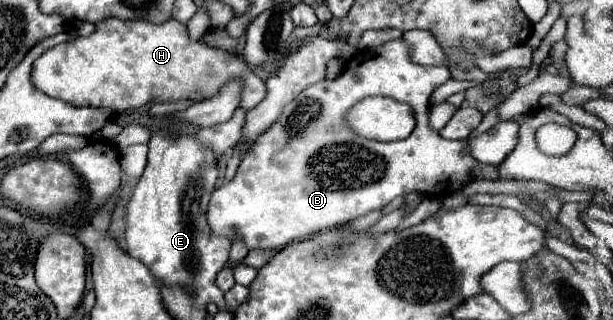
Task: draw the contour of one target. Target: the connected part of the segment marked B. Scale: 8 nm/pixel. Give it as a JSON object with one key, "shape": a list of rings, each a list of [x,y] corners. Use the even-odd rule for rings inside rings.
{"shape":[[[407,31],[403,33],[403,41],[387,41],[375,49],[357,51],[347,61],[345,71],[337,79],[323,79],[303,89],[303,93],[299,93],[291,103],[285,105],[275,125],[261,133],[251,145],[251,149],[245,153],[235,177],[213,191],[207,209],[207,223],[213,235],[227,237],[231,243],[243,239],[247,249],[281,249],[283,245],[289,245],[291,241],[303,241],[303,237],[311,237],[317,231],[349,223],[373,209],[387,205],[397,195],[417,191],[427,195],[442,194],[444,197],[473,181],[477,161],[469,155],[469,145],[466,141],[443,139],[427,123],[431,95],[437,87],[450,79],[451,74],[447,67],[421,67],[415,63],[441,65],[443,51],[431,51],[429,31]],[[403,41],[413,43],[413,63],[409,61],[407,47]],[[365,97],[393,97],[399,103],[411,105],[417,119],[413,133],[407,139],[389,143],[365,139],[353,133],[347,125],[347,113]]]}

